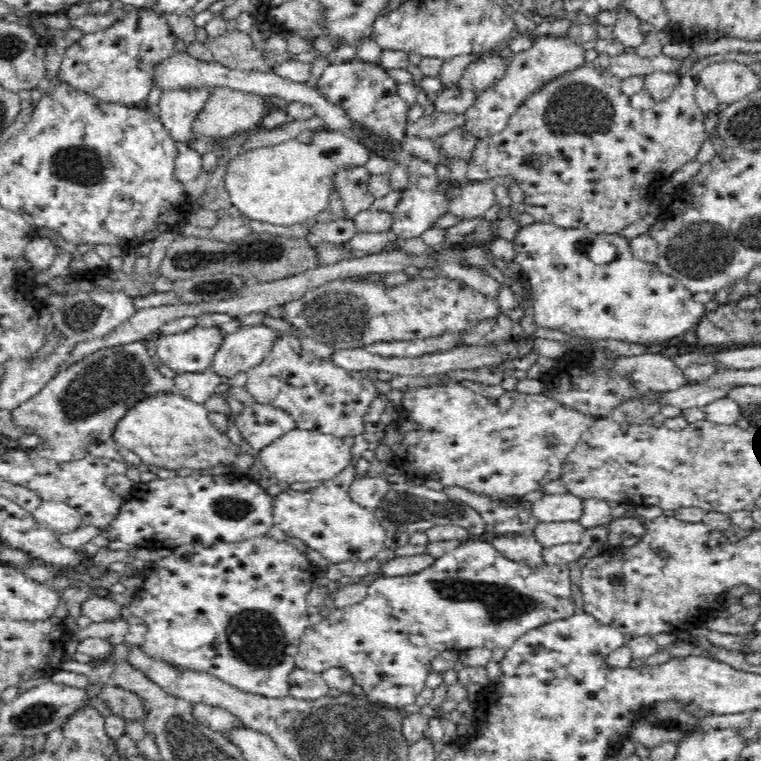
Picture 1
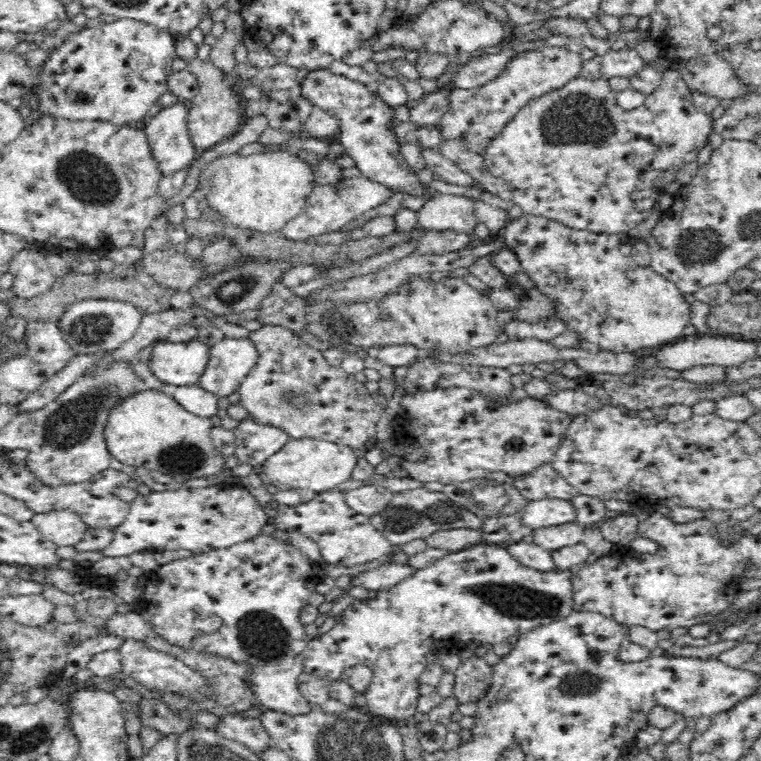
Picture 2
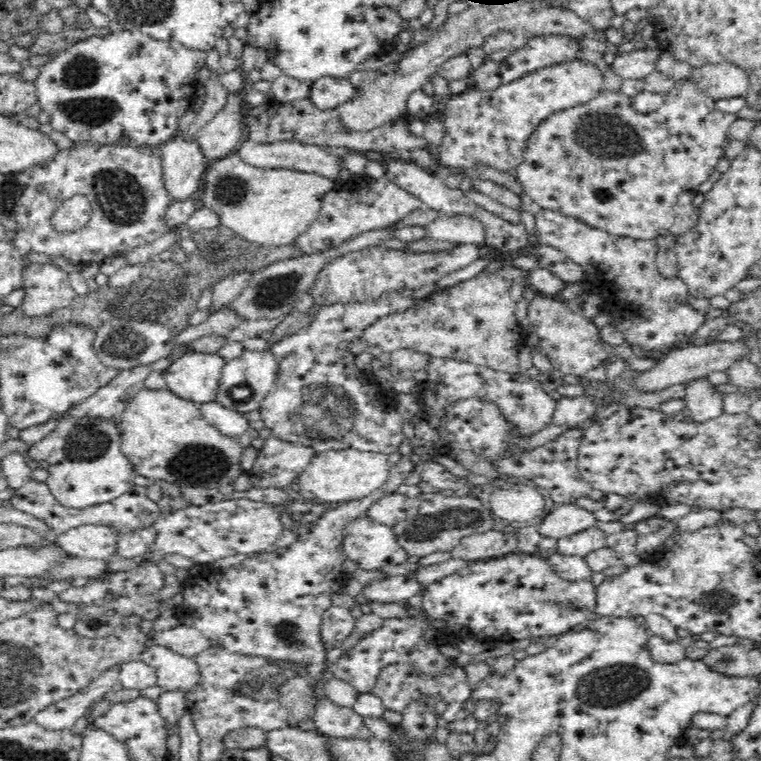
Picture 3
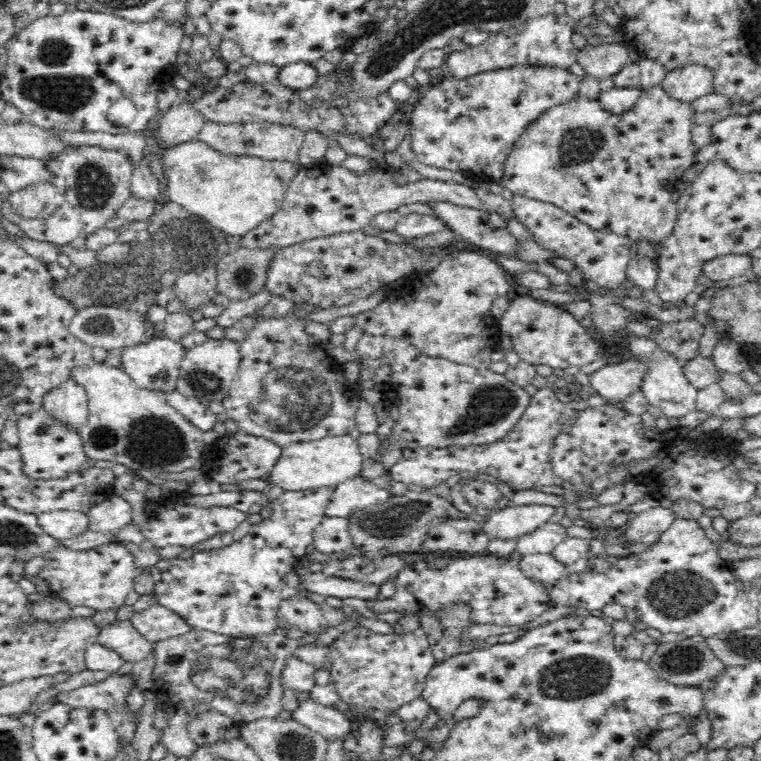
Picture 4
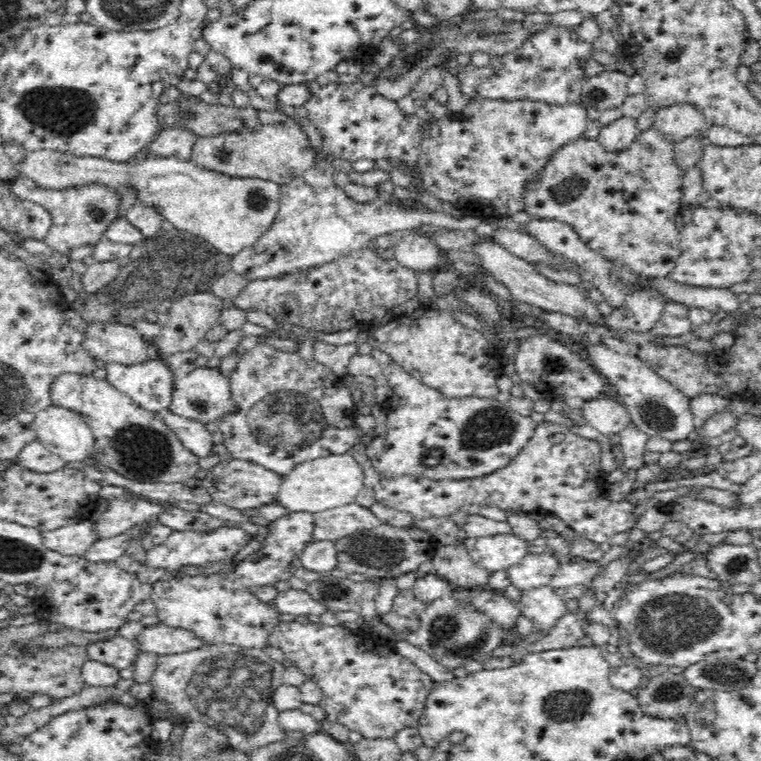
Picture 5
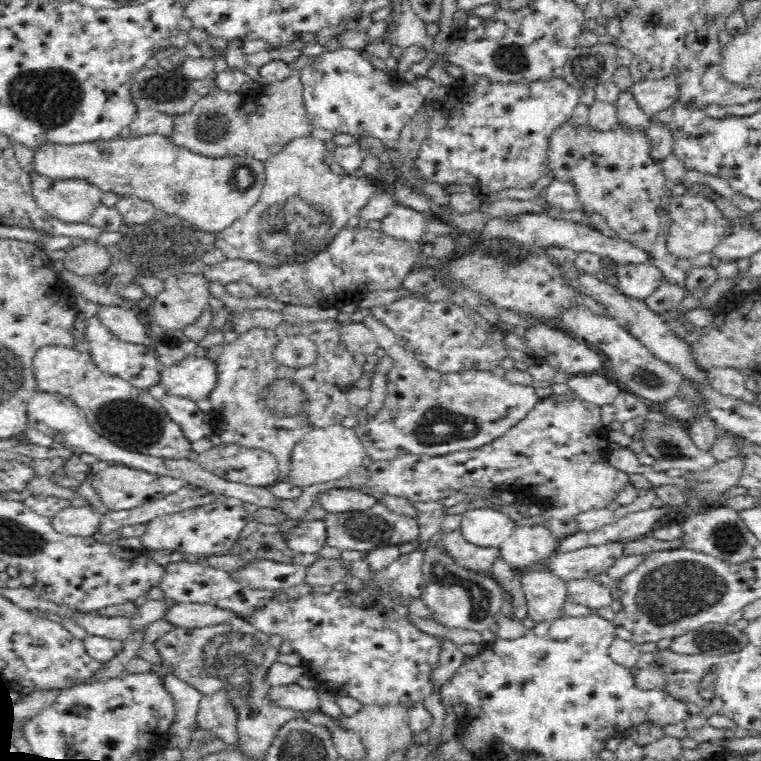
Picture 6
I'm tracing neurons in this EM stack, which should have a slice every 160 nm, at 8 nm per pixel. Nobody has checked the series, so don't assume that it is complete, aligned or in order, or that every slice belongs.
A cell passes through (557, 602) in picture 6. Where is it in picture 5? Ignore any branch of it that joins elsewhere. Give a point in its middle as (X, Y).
(545, 607)

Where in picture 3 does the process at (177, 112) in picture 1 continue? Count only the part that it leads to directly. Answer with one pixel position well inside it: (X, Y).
(183, 164)

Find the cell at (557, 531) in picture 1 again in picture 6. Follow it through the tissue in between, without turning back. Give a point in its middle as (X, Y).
(527, 546)

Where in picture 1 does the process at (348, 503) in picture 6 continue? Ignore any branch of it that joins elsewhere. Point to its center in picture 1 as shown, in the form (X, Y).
(369, 492)

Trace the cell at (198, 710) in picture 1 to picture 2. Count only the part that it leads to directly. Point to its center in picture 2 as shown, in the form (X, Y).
(248, 731)

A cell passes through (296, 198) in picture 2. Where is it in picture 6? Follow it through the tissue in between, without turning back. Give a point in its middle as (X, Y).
(212, 193)

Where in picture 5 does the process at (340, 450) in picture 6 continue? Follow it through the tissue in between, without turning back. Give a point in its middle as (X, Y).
(330, 481)

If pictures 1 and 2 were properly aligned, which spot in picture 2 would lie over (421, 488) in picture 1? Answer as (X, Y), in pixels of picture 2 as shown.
(426, 493)

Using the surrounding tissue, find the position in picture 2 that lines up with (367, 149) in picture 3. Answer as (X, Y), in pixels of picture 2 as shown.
(344, 139)

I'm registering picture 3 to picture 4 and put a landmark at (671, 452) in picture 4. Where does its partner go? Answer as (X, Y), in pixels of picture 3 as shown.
(701, 454)

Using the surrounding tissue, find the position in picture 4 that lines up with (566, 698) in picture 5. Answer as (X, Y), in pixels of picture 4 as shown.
(571, 670)

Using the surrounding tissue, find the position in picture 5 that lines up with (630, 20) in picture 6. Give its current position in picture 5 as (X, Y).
(639, 50)

